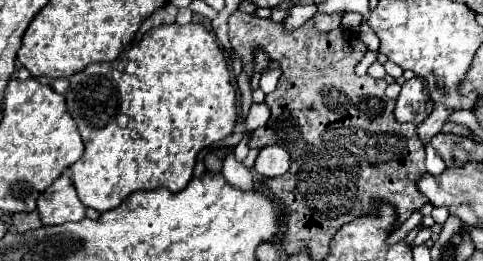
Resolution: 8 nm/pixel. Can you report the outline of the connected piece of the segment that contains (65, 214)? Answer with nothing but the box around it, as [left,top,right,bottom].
[37,176,85,226]

